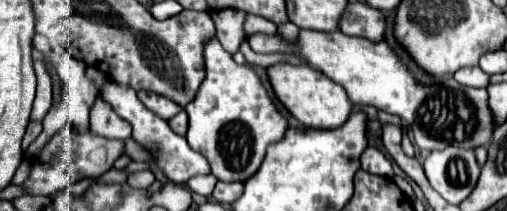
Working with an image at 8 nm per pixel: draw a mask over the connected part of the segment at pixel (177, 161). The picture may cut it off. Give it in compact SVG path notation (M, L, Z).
M108 79L106 85L104 85L104 89L102 89L102 97L112 105L112 109L114 109L122 119L126 119L126 121L132 125L132 137L134 137L140 145L144 145L148 151L154 153L154 157L156 157L156 161L158 161L158 167L164 171L164 175L166 175L170 181L174 181L174 183L178 183L178 185L184 185L188 179L192 179L192 177L196 177L196 175L208 175L208 173L210 173L210 163L208 163L208 159L206 159L202 153L190 149L188 141L186 141L184 137L178 137L178 135L170 129L170 125L168 125L166 121L162 121L158 115L150 113L150 111L138 101L134 89L126 87L126 85L118 85L118 83L114 83L114 81Z

